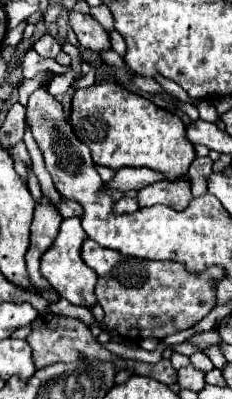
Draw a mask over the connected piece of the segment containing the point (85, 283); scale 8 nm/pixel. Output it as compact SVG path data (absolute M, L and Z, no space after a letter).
M70 217L64 219L58 231L58 237L54 241L54 245L42 255L42 265L40 265L40 273L48 279L48 283L58 291L60 297L68 299L72 305L80 305L80 307L88 307L92 309L98 301L94 295L94 287L96 287L96 273L84 265L82 257L80 257L80 247L86 239L86 233L82 231L80 219L78 217Z

